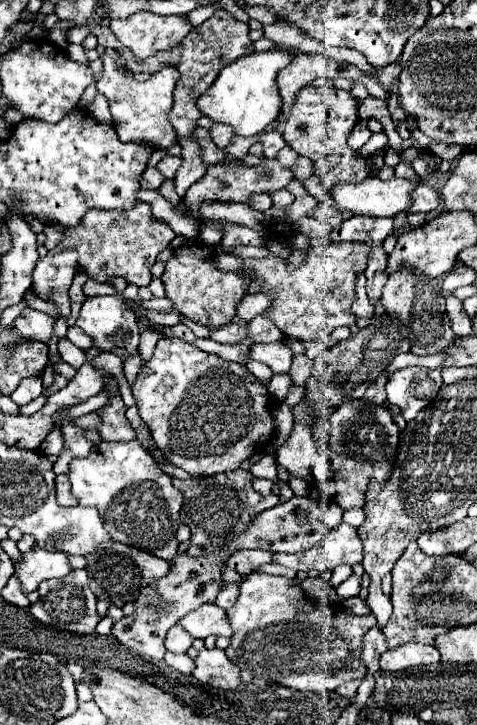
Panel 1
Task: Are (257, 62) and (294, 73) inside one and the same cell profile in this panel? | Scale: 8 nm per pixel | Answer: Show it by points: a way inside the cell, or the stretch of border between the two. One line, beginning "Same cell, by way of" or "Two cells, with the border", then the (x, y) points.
Two cells, with the border (282, 116), (283, 101), (277, 84), (277, 76), (282, 69), (285, 69), (292, 63), (294, 52)

